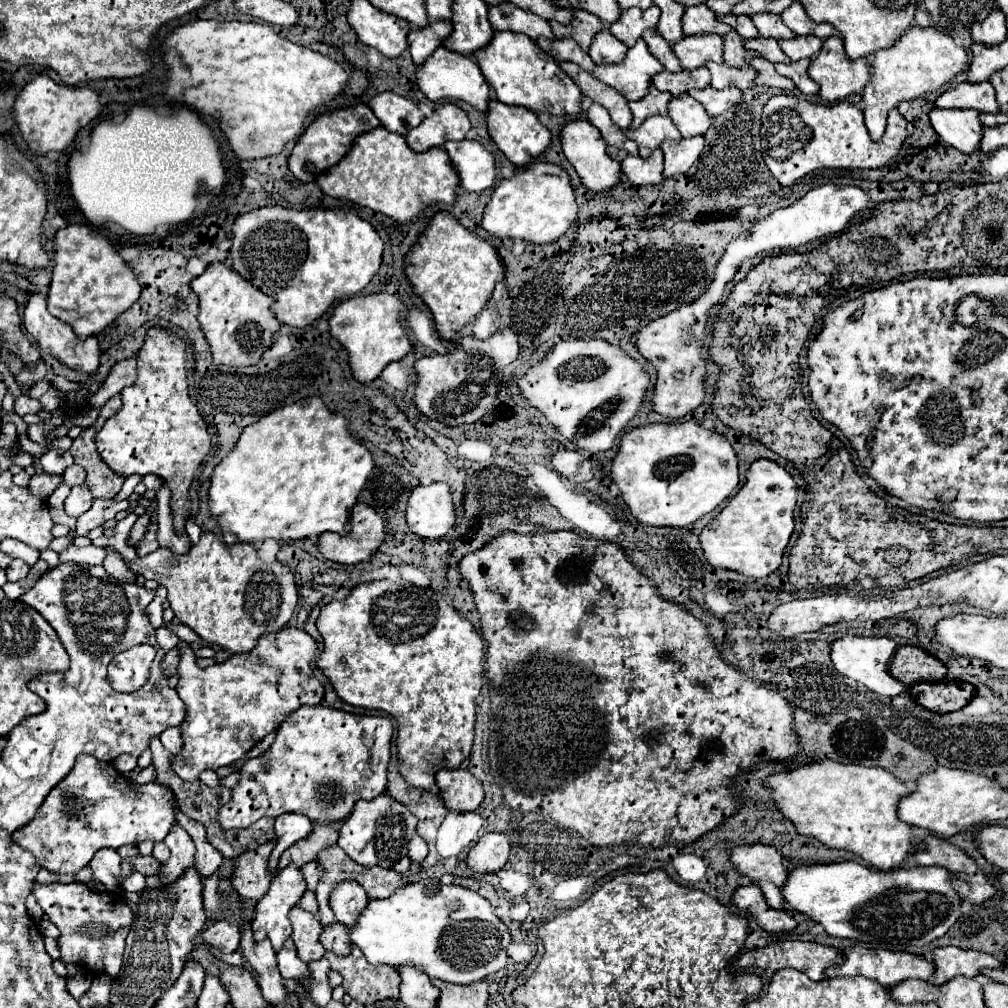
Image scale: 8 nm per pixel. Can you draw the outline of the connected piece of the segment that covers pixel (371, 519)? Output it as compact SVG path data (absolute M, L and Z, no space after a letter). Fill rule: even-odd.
M358 502L352 510L352 530L346 536L326 532L318 540L318 550L324 558L338 564L360 564L384 542L384 520L376 510L364 502Z

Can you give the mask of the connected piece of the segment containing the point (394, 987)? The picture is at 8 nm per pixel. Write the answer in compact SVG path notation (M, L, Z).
M350 944L348 956L336 956L334 952L326 952L330 968L342 974L342 986L346 988L346 992L360 1004L370 1004L384 998L398 998L398 970L386 964L370 964L368 960L364 960L364 954L354 946L356 944Z

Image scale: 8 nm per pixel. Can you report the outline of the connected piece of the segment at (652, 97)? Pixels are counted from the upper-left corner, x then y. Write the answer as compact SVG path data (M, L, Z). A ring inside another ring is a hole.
M650 86L648 96L644 96L638 102L630 102L630 110L634 114L632 126L630 128L640 128L642 120L646 120L648 116L664 116L668 114L668 102L672 100L672 94L668 92L660 92L656 86Z

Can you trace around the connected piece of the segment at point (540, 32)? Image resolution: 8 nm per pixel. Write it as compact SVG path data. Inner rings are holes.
M510 2L488 8L488 20L490 20L492 28L498 32L504 32L504 30L522 32L532 40L538 40L540 36L548 38L548 40L554 38L550 24L544 18L540 18L532 12L526 12Z

